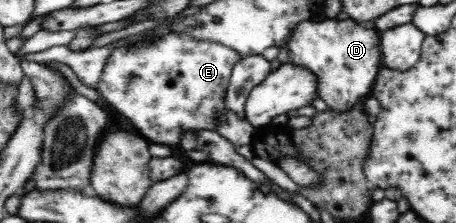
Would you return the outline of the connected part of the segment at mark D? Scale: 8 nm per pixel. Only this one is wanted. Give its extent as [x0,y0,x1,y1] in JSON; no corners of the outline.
[283,18,383,111]

